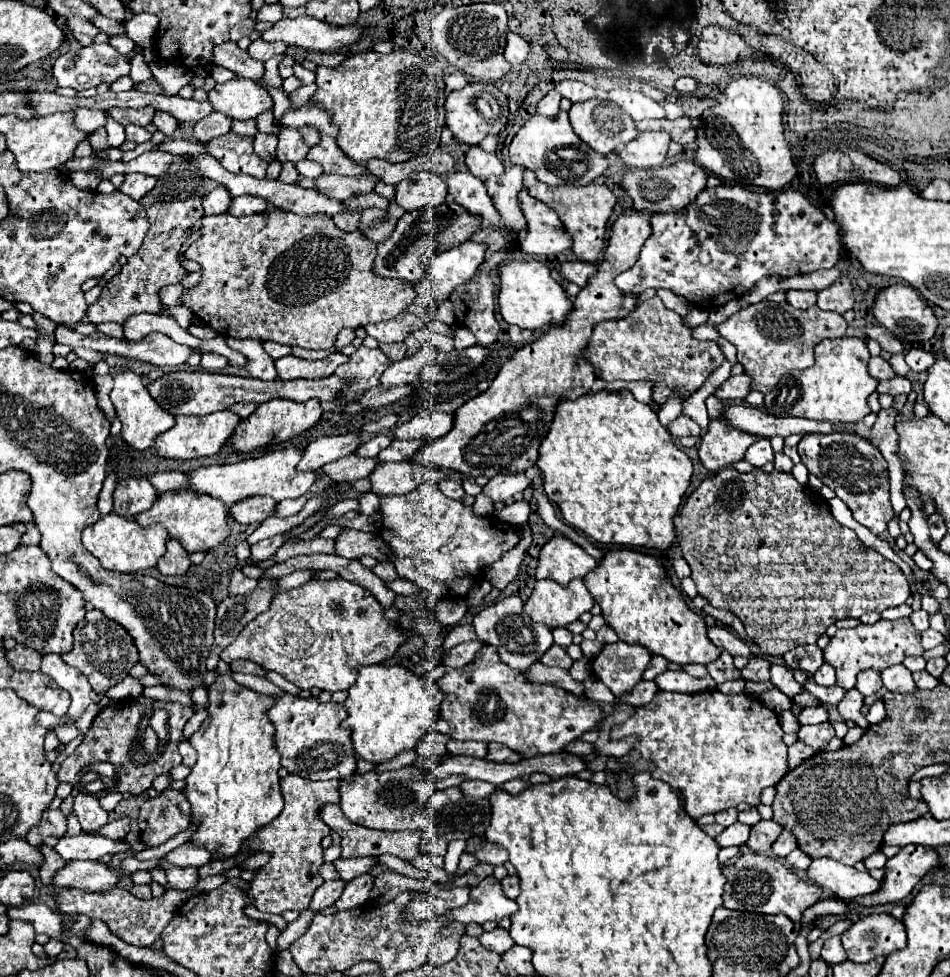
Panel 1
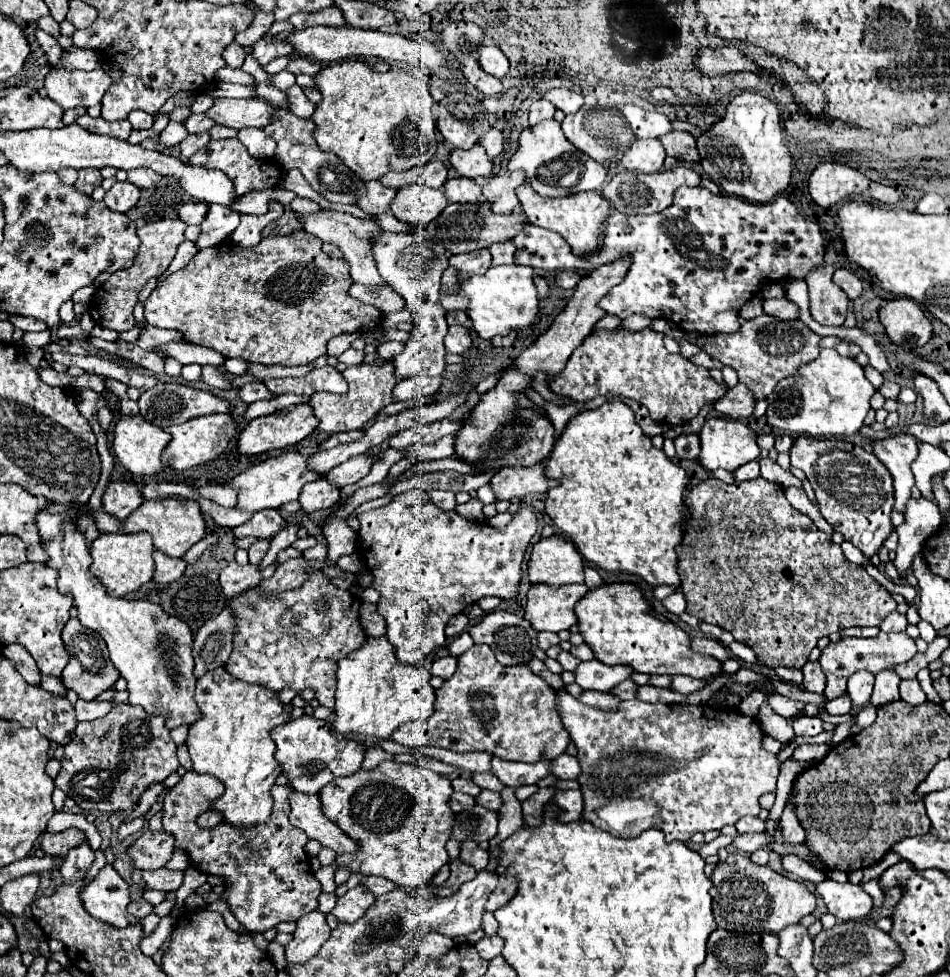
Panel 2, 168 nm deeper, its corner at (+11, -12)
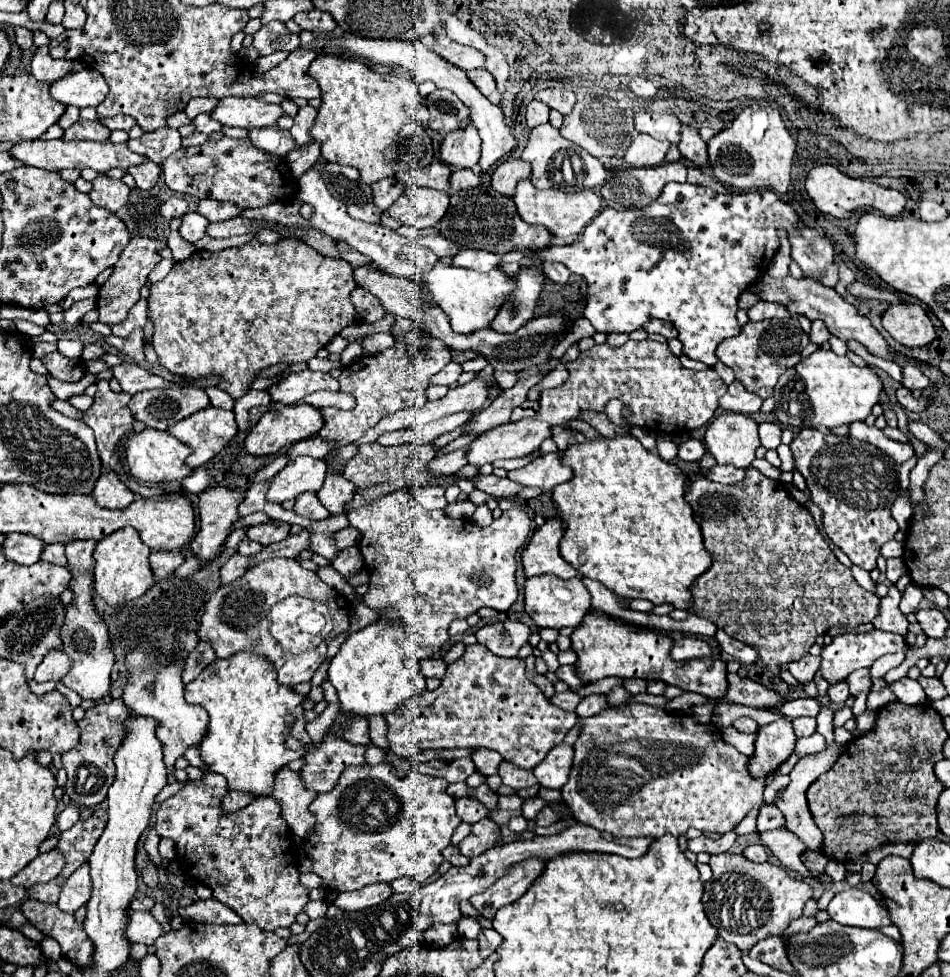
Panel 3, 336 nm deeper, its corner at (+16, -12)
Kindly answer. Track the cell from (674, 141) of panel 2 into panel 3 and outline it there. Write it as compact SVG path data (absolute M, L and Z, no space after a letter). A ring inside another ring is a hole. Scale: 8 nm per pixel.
M684 127L682 129L682 141L678 143L678 149L680 149L682 157L690 159L694 165L698 165L698 167L708 165L708 145L700 137L698 129Z

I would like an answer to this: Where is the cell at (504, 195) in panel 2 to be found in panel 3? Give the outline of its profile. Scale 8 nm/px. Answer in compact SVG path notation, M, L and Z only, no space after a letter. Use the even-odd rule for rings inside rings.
M508 159L502 161L492 173L492 187L502 195L514 195L514 189L520 179L528 179L532 167L522 159Z

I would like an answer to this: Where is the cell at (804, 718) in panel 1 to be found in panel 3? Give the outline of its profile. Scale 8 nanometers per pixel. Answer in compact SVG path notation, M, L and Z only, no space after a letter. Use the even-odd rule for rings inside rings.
M798 717L792 721L796 737L810 737L816 733L816 719L814 717Z

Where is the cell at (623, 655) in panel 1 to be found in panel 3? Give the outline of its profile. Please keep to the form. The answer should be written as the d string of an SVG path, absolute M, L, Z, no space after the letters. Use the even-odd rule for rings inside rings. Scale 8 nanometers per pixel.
M560 665L556 671L556 677L560 681L564 681L570 689L578 689L578 687L582 687L582 679L576 675L576 671L572 667L574 665Z

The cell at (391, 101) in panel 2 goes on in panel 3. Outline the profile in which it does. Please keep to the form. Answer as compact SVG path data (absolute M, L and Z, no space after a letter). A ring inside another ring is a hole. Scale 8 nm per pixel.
M318 55L310 73L322 89L322 107L310 133L322 143L324 161L356 167L366 185L398 171L430 165L432 141L426 133L426 109L410 79L378 75L366 63L342 55Z

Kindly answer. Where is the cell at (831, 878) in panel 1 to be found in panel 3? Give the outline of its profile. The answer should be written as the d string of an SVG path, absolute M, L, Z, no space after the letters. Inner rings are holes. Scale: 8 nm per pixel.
M856 887L834 895L828 905L828 913L830 919L852 927L880 929L892 925L888 909L882 907L870 893Z

